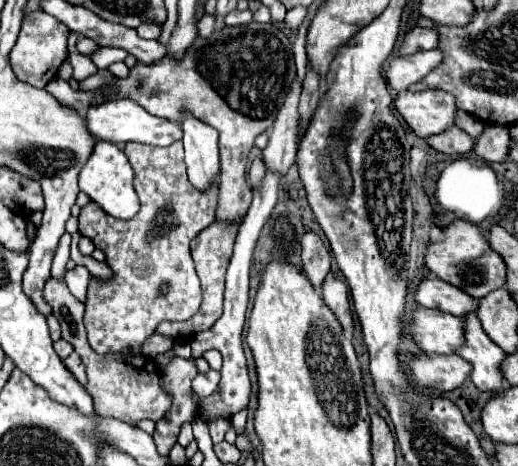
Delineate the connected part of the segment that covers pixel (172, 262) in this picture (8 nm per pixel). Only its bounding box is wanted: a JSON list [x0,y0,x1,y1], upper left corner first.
[79,141,219,353]

